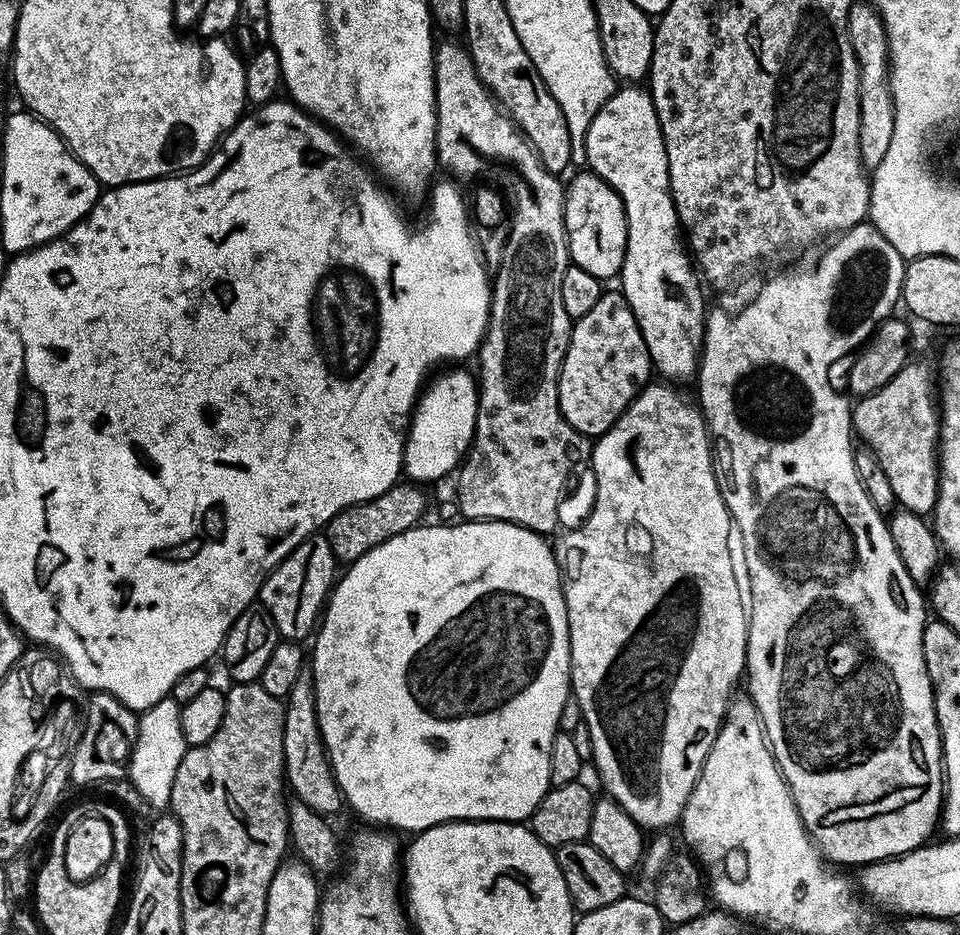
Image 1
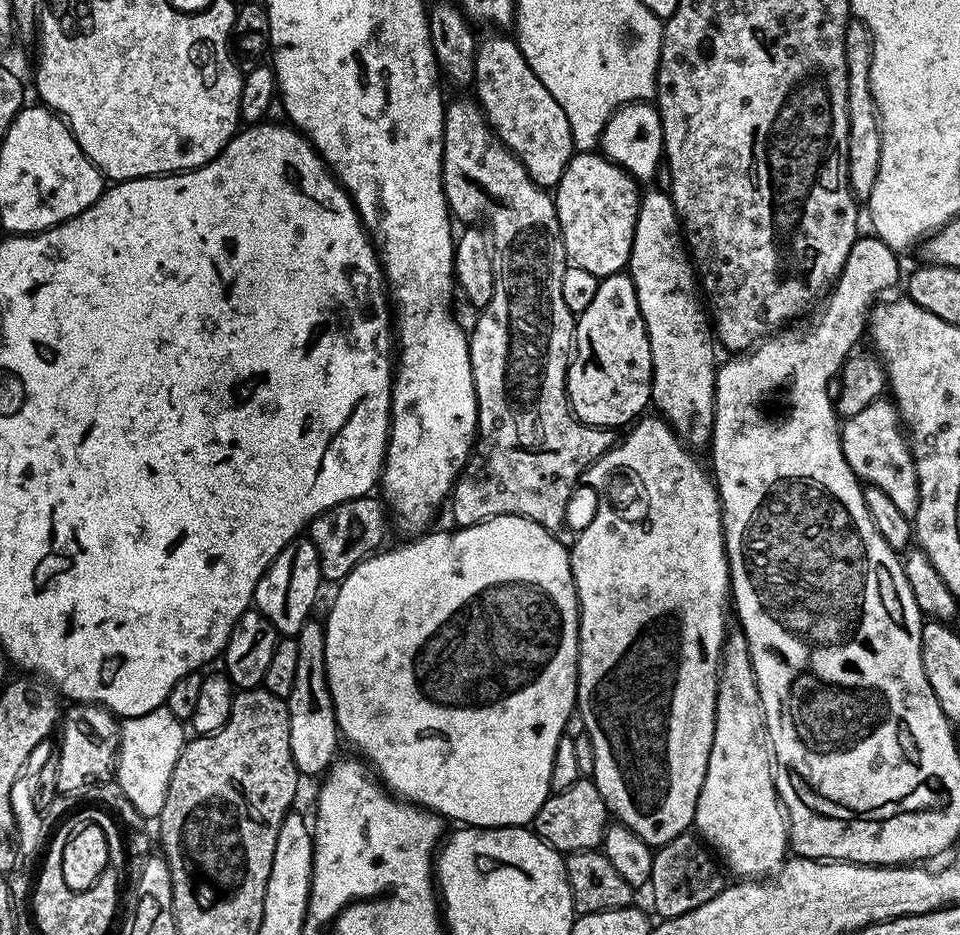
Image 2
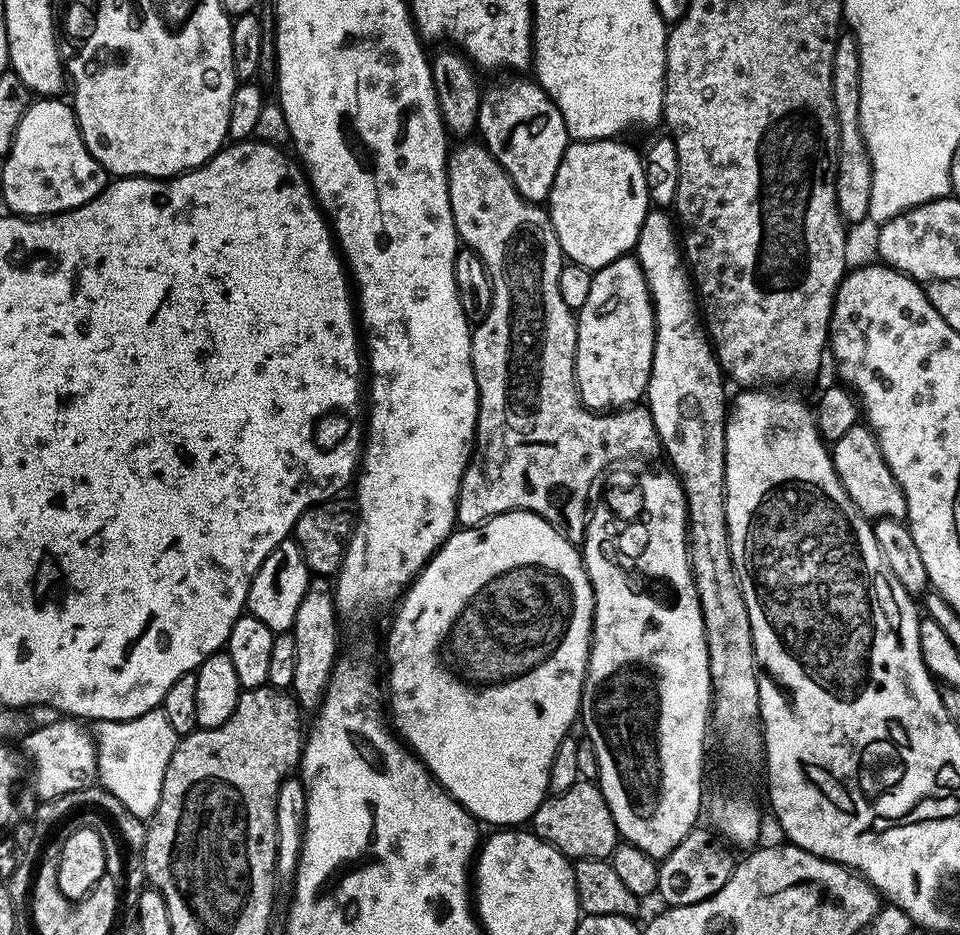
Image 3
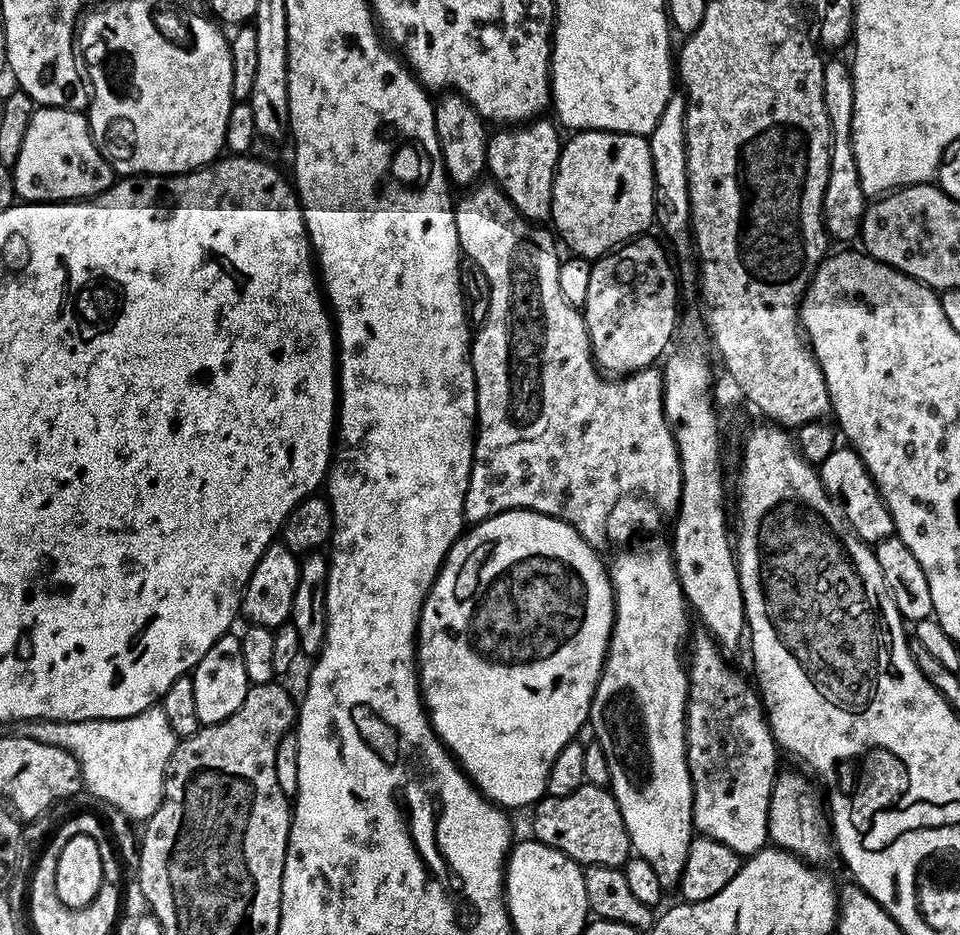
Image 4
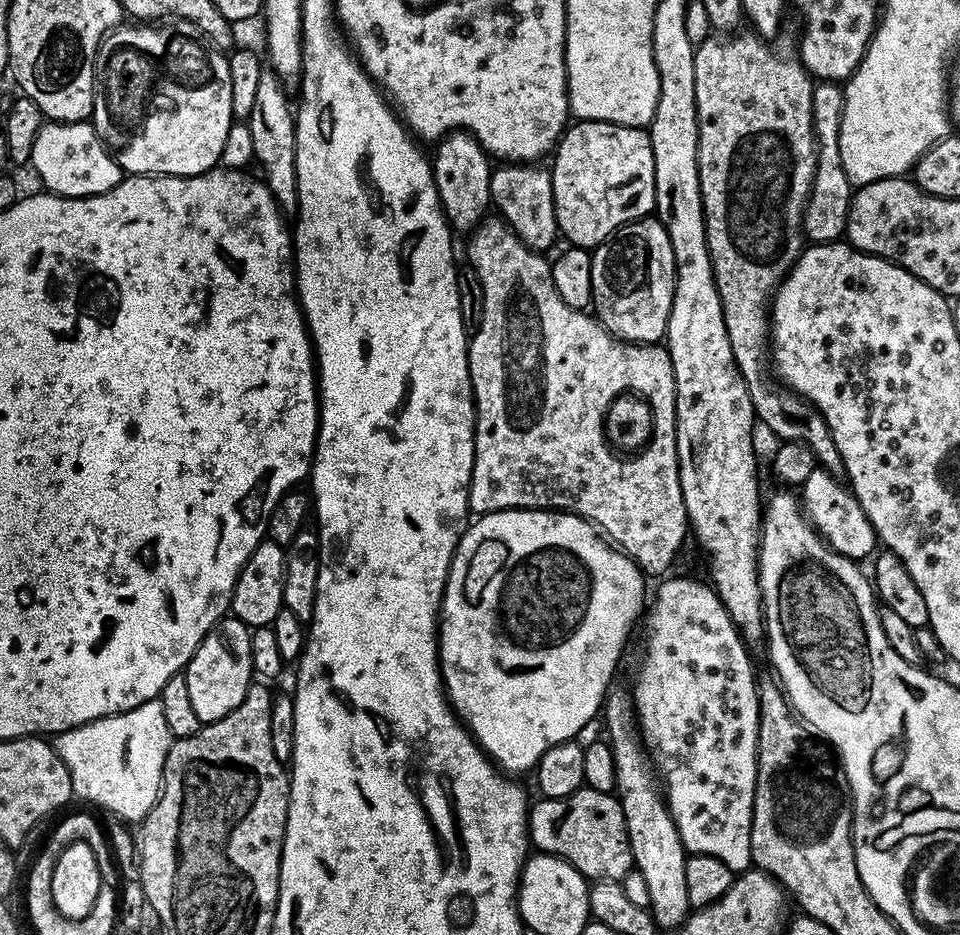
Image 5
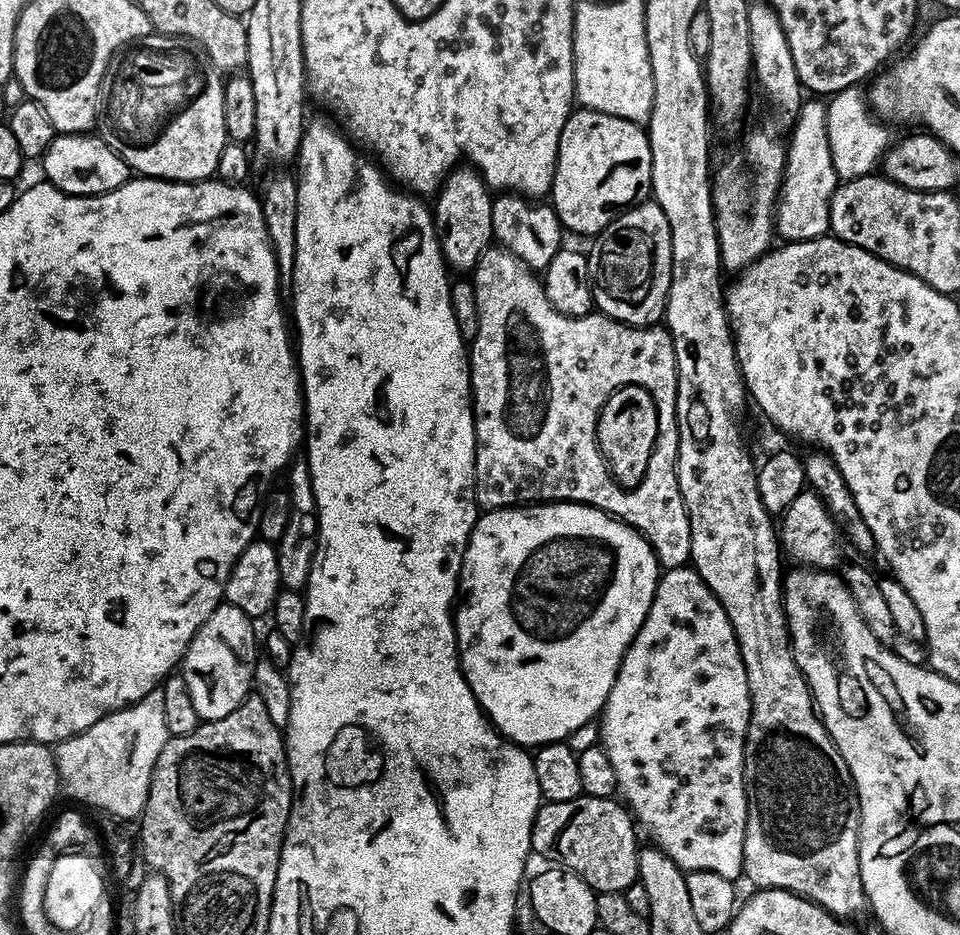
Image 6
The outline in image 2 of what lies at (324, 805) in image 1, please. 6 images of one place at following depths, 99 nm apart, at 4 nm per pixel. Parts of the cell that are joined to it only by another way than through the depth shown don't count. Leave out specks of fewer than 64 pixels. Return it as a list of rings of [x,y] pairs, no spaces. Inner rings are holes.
[[[310,618],[294,637],[298,642],[298,667],[294,677],[294,690],[286,698],[290,714],[290,754],[294,754],[294,766],[301,777],[323,777],[337,759],[336,747],[342,744],[332,695],[326,676],[326,638],[323,623]]]

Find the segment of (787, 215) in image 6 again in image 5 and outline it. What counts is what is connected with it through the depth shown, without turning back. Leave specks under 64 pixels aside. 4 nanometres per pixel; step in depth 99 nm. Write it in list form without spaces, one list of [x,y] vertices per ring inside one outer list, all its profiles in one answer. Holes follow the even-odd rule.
[[[822,80],[812,86],[812,132],[816,136],[816,177],[808,205],[804,207],[804,235],[812,242],[836,242],[846,233],[853,184],[842,170],[842,154],[838,150],[838,134],[842,126],[844,89],[835,80]]]

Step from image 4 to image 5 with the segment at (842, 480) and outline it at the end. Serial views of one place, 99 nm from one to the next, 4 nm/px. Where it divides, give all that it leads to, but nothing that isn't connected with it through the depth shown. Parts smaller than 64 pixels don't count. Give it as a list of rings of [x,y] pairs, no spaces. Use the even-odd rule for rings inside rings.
[[[817,466],[814,474],[810,474],[810,478],[803,482],[802,508],[813,528],[827,540],[828,547],[854,561],[864,562],[868,555],[871,557],[877,551],[878,537],[851,487],[847,483],[840,483],[844,482],[831,476],[825,468]]]

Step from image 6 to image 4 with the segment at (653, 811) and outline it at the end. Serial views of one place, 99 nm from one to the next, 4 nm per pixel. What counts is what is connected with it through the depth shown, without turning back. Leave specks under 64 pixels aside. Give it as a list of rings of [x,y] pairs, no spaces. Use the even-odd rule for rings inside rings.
[[[697,632],[690,640],[692,657],[689,655],[686,660],[688,709],[684,711],[684,745],[688,748],[688,773],[692,779],[692,826],[701,837],[724,843],[739,857],[747,858],[769,843],[768,810],[772,786],[778,775],[778,745],[768,727],[757,689],[724,665],[721,649],[707,632]]]

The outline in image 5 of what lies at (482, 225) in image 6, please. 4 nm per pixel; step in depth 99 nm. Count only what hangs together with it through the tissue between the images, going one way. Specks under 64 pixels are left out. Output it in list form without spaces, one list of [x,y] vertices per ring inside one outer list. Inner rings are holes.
[[[463,130],[449,132],[435,145],[435,148],[432,177],[436,179],[436,189],[440,195],[444,217],[448,219],[449,225],[457,233],[471,233],[472,229],[478,227],[480,221],[485,219],[490,212],[492,203],[490,178],[493,170],[490,157],[476,137]]]

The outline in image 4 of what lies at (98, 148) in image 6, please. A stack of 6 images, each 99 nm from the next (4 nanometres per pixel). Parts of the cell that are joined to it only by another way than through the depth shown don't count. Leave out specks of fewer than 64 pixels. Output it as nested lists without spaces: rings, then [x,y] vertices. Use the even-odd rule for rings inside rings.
[[[37,107],[30,118],[30,127],[26,129],[26,138],[22,138],[22,150],[18,153],[18,162],[11,165],[12,185],[17,197],[24,202],[75,202],[98,196],[114,183],[111,166],[104,161],[102,154],[92,141],[92,131],[88,129],[88,118],[84,112],[75,112],[65,108]]]

